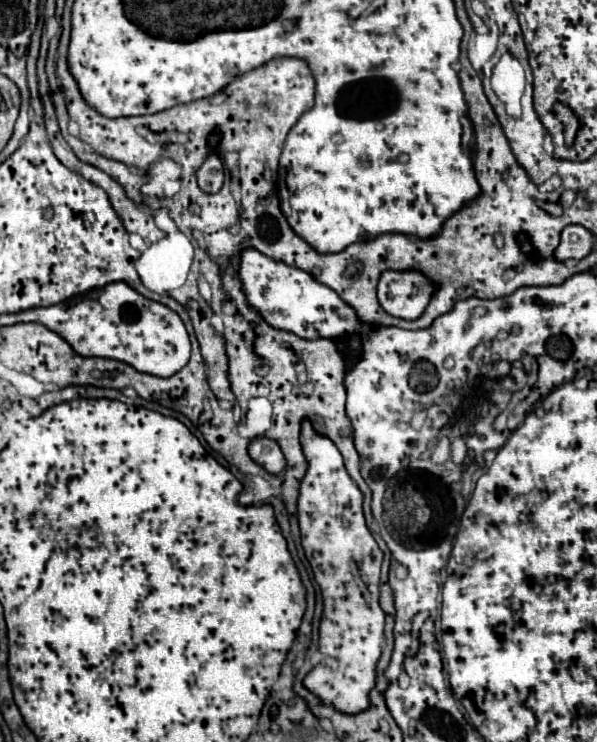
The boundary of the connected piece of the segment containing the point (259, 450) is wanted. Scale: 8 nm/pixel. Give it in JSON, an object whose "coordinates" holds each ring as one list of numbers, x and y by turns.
{"coordinates":[[256,437,248,445,248,453,256,465,264,467,268,473,280,473,284,469,284,453,276,445,276,441,268,437]]}

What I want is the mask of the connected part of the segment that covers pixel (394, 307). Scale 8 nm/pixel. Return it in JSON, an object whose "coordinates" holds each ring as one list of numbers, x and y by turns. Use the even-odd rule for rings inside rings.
{"coordinates":[[386,271,378,283,378,301,382,309,400,319,418,319,434,289,418,271]]}

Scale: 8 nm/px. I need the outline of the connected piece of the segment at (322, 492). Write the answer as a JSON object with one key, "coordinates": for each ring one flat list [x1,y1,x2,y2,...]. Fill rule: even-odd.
{"coordinates":[[302,423,300,443,308,461,308,471,300,483,298,521,302,533,302,547,306,559,310,561,314,579,322,589,322,599,324,599,324,613,320,621,320,639,318,639,318,649,324,655,324,659,304,677,304,687,316,697,320,697,324,705,332,705,336,711,344,715,356,715,370,707,368,695,376,687,376,663,380,659,382,643,384,643,384,611,380,609,378,603,380,567,382,567,384,553,374,541,370,529,366,527,364,513,362,513,364,495,346,473,344,459,338,447,328,437,322,437,318,431,314,431,312,423]]}

